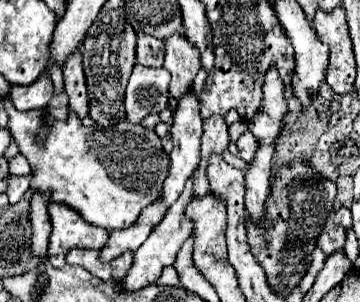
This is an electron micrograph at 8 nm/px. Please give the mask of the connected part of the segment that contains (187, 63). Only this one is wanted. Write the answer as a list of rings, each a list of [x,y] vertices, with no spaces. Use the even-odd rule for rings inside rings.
[[[170,35],[166,41],[164,67],[172,73],[170,81],[170,107],[178,105],[178,99],[192,87],[192,81],[200,69],[200,51],[186,35]]]

